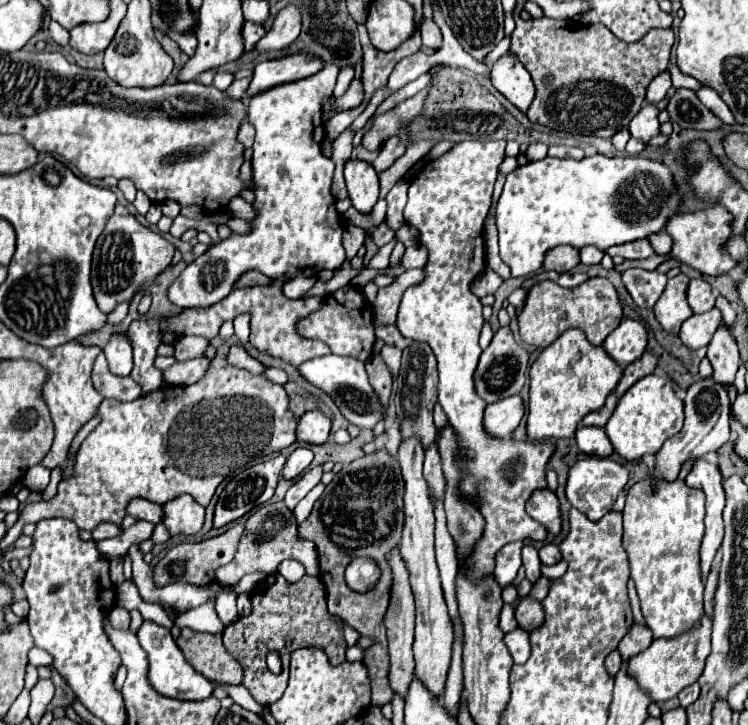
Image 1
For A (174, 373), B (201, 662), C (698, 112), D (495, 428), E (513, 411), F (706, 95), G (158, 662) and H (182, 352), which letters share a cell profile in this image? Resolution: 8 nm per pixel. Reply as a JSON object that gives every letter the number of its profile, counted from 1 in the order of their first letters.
{"A":1,"B":2,"C":3,"D":4,"E":4,"F":5,"G":6,"H":7}

